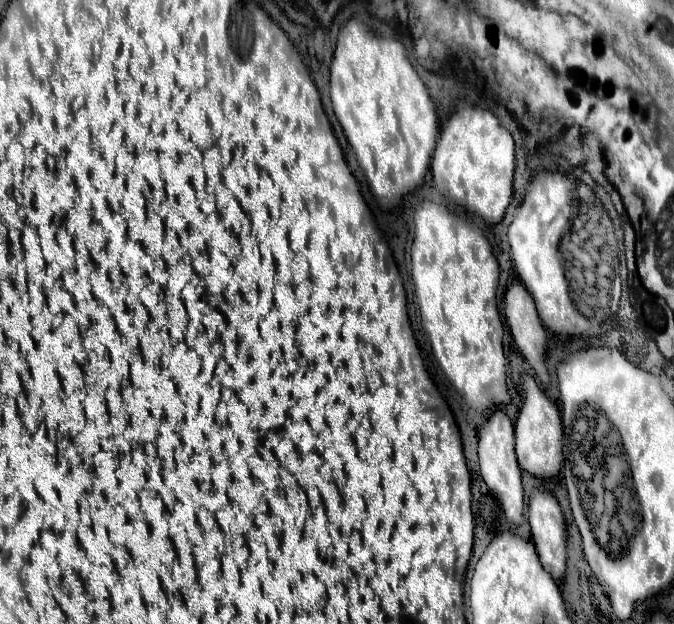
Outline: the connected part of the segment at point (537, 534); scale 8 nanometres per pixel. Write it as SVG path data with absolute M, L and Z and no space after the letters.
M542 490L532 494L528 502L528 522L542 566L554 580L562 580L566 572L566 524L554 494Z

